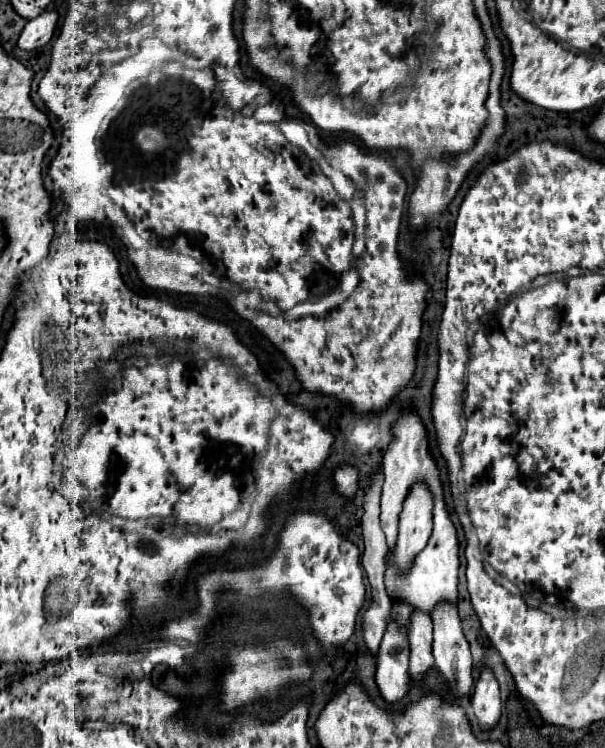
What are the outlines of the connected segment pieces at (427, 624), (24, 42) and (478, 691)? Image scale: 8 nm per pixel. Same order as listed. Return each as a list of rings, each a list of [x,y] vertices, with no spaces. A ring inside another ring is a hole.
[[[413,611],[413,629],[409,633],[409,647],[411,647],[411,663],[409,673],[413,681],[421,681],[425,673],[433,667],[433,653],[431,653],[431,641],[433,641],[433,623],[429,615],[421,611]]]
[[[55,11],[41,13],[39,17],[31,19],[25,25],[25,29],[17,41],[17,47],[25,49],[25,51],[33,51],[33,49],[47,45],[55,33],[55,25],[57,25],[57,13]]]
[[[483,669],[481,679],[473,691],[473,709],[481,731],[491,731],[499,723],[501,717],[501,699],[499,699],[499,685],[491,669]]]

